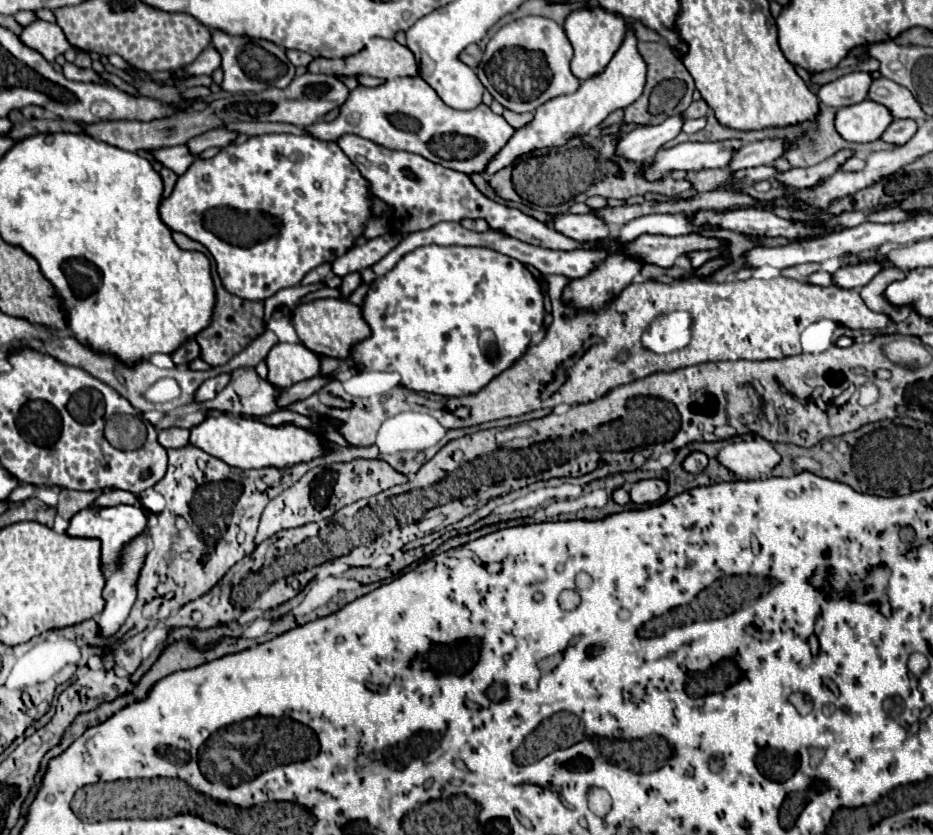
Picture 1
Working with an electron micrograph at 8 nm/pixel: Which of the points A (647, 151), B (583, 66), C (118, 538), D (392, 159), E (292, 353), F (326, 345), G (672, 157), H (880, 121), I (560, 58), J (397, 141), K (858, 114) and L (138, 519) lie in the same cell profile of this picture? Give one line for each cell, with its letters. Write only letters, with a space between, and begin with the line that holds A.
A
B
C L
D
E
F
G
H K
I
J

